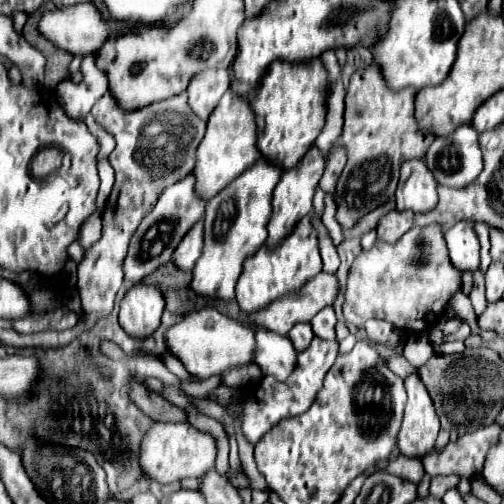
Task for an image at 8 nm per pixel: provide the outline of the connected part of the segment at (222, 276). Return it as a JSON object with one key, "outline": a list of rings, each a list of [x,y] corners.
{"outline":[[[259,159],[253,167],[249,167],[245,173],[241,173],[233,183],[229,183],[219,195],[215,195],[207,207],[205,207],[205,243],[203,243],[203,253],[197,259],[193,267],[193,279],[191,279],[191,289],[199,295],[213,297],[213,299],[225,299],[231,301],[235,299],[235,285],[237,279],[243,271],[245,259],[249,259],[267,239],[267,221],[271,215],[271,197],[273,189],[281,177],[281,169],[267,163],[265,159]]]}

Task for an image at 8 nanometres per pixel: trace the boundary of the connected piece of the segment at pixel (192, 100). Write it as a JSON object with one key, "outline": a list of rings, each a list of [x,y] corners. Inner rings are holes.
{"outline":[[[225,69],[201,71],[191,79],[187,87],[189,105],[201,119],[207,119],[227,89],[229,77]]]}

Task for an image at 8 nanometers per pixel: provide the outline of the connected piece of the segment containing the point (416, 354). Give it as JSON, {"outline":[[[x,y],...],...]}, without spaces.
{"outline":[[[421,333],[421,335],[411,335],[411,337],[407,339],[405,349],[403,349],[403,355],[405,355],[405,359],[407,359],[413,367],[419,369],[421,365],[425,365],[425,363],[429,361],[429,357],[435,355],[435,351],[433,351],[433,345],[431,345],[429,337]]]}

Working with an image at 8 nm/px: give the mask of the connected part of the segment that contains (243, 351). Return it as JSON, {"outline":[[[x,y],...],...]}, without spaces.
{"outline":[[[205,307],[185,315],[177,325],[173,325],[165,333],[165,337],[167,337],[167,351],[179,357],[187,367],[187,371],[197,375],[199,379],[209,379],[211,375],[253,363],[255,331],[227,315],[221,315],[213,307]]]}

